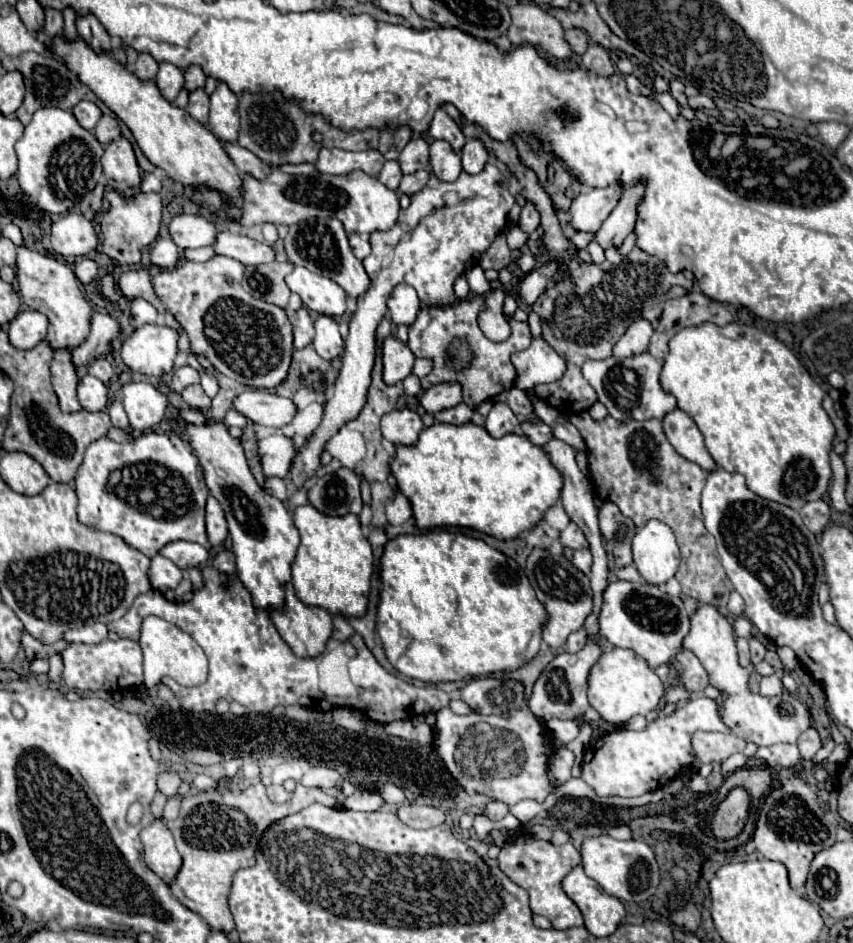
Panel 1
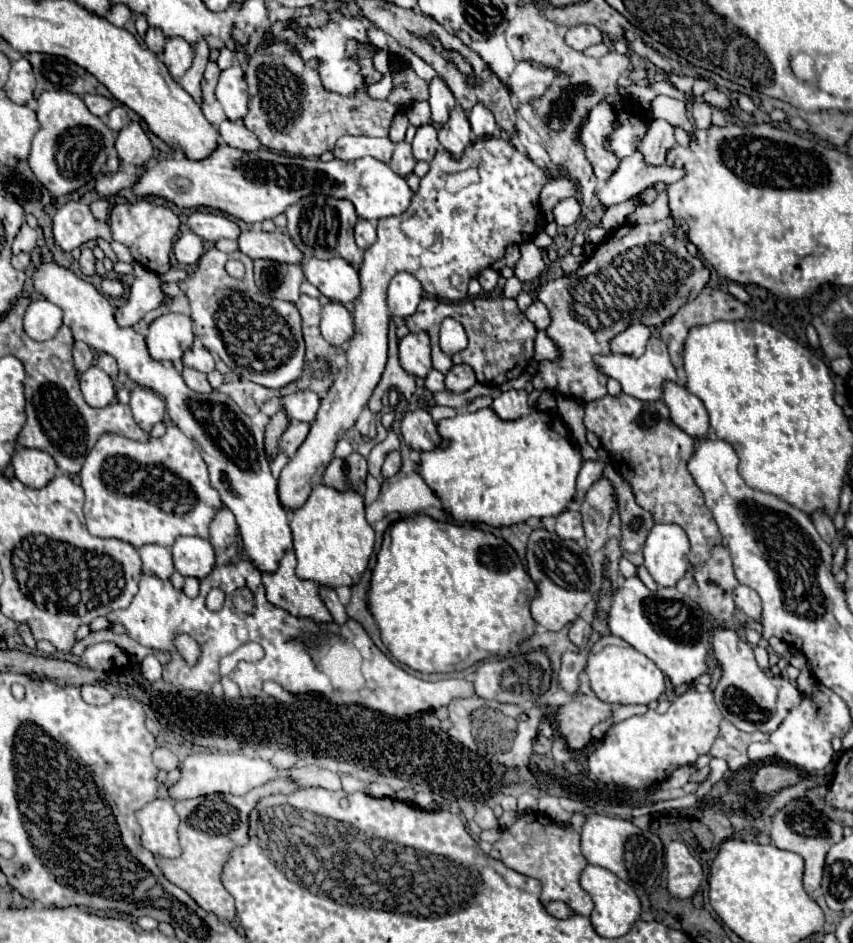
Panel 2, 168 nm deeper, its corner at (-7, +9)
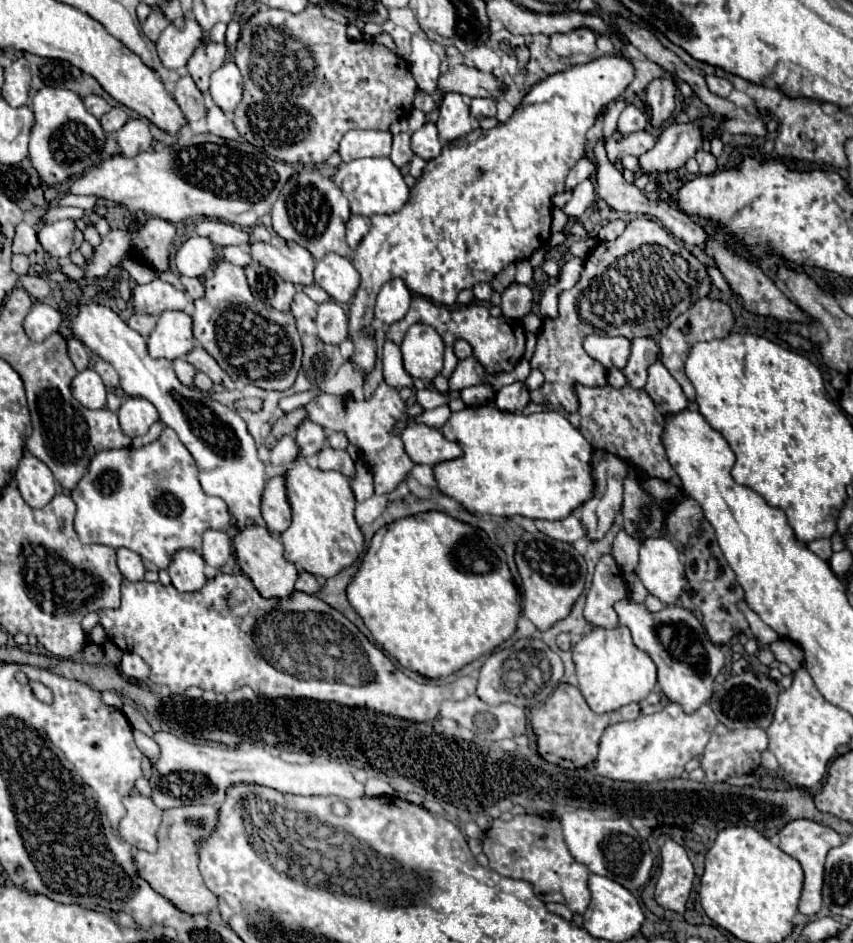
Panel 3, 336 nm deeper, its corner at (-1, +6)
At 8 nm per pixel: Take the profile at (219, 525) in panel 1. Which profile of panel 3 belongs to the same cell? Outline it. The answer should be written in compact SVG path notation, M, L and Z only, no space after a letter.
M206 531L202 537L202 557L208 565L220 569L232 555L232 541L224 531Z

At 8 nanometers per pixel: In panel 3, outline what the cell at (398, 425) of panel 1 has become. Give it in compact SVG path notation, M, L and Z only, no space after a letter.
M414 423L402 431L402 443L410 459L418 465L438 465L442 461L458 459L464 451L458 443L448 441L440 429Z

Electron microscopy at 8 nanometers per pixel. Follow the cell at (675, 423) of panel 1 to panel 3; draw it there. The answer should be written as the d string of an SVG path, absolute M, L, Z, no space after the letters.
M660 361L648 367L648 381L646 381L644 391L650 395L654 403L662 405L664 413L678 413L688 407L688 399L682 387Z

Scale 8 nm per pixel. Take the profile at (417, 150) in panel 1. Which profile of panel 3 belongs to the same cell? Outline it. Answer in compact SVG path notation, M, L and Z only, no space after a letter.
M424 123L414 135L412 135L412 151L430 161L434 157L440 155L442 151L442 141L438 137L438 131L436 131L436 125L434 123Z

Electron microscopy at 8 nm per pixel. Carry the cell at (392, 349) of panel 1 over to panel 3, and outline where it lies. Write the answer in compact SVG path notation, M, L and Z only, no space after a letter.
M412 325L402 341L404 369L414 379L432 381L442 371L444 341L428 325Z

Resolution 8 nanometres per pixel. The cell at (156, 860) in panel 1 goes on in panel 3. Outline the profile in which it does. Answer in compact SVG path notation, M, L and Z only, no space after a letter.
M132 793L124 799L126 815L118 823L120 837L132 847L154 853L156 851L156 831L162 821L162 811L152 803L150 797Z

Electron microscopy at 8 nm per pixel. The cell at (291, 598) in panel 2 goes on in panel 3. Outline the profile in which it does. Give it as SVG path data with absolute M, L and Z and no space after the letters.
M248 519L246 527L238 529L238 533L232 537L232 547L234 547L236 559L238 559L244 575L250 577L250 581L254 583L254 587L260 591L262 597L284 599L294 593L298 569L292 563L288 563L288 559L284 559L284 547L282 547L280 539L270 535L268 529L254 523L252 519Z

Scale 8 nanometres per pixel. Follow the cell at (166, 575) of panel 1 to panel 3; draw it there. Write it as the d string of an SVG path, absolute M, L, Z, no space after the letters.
M120 547L120 549L116 549L116 563L118 563L118 569L124 575L124 579L128 579L128 581L142 581L144 579L146 569L144 569L144 563L138 553Z

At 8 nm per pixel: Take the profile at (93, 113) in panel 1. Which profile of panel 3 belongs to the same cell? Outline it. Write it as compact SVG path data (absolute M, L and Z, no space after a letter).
M88 95L88 97L84 97L84 105L86 105L88 111L90 111L94 117L98 117L98 119L112 109L112 107L108 105L108 101L102 99L102 97L98 97L98 95Z

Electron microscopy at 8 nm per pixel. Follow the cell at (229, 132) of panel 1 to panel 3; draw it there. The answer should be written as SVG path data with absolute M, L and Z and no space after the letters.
M226 61L212 73L210 95L224 113L232 113L236 109L242 99L242 75L234 61Z

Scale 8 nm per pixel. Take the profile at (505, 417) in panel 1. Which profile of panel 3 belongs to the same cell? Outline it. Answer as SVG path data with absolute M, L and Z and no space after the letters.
M524 381L506 385L496 395L496 407L500 411L510 411L510 413L522 411L528 405L528 401L530 401L530 391L526 389Z

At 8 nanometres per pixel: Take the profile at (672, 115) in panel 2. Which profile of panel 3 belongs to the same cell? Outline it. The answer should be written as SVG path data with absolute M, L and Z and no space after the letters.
M698 151L696 161L700 165L700 173L702 175L712 175L712 171L716 171L716 157L714 155L708 155L704 151Z

